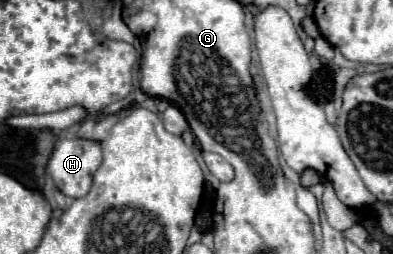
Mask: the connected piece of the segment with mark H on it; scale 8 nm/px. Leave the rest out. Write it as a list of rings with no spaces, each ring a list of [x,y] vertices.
[[[62,139],[48,161],[48,175],[68,197],[82,197],[90,191],[92,175],[102,161],[102,149],[88,139]]]

